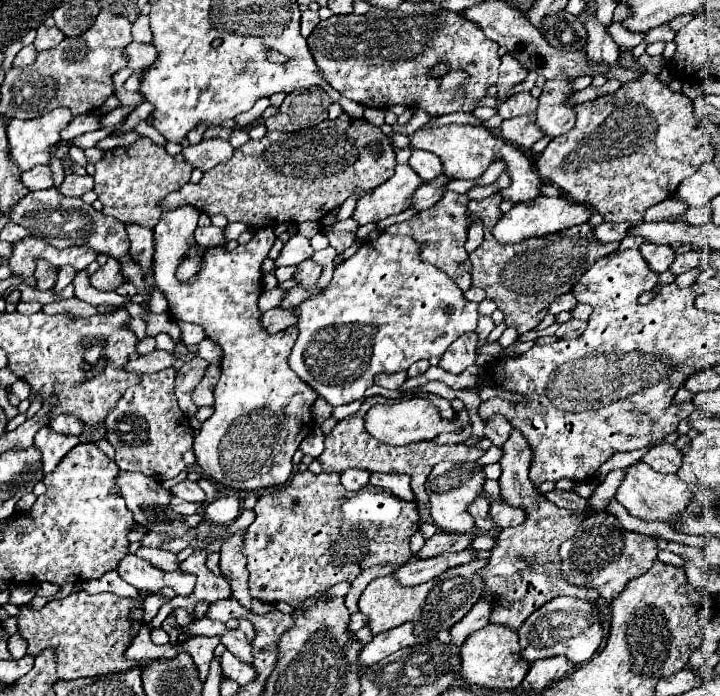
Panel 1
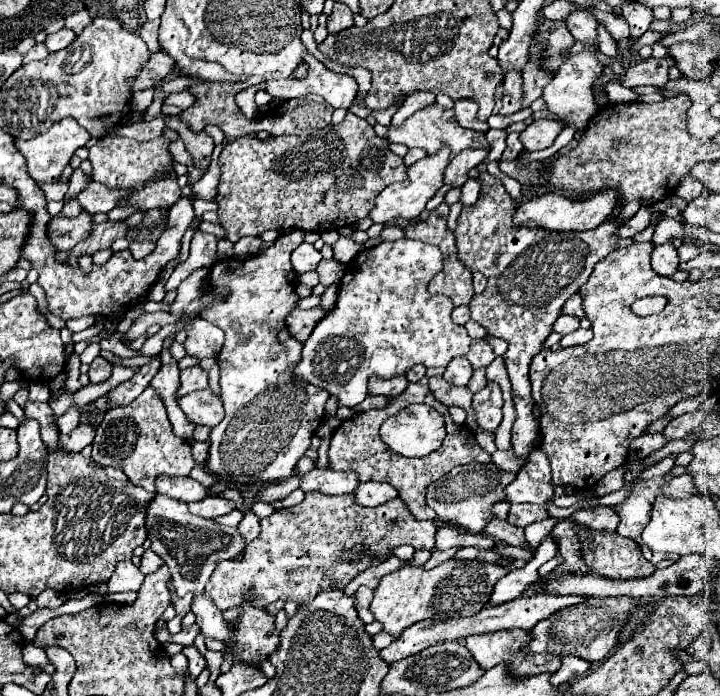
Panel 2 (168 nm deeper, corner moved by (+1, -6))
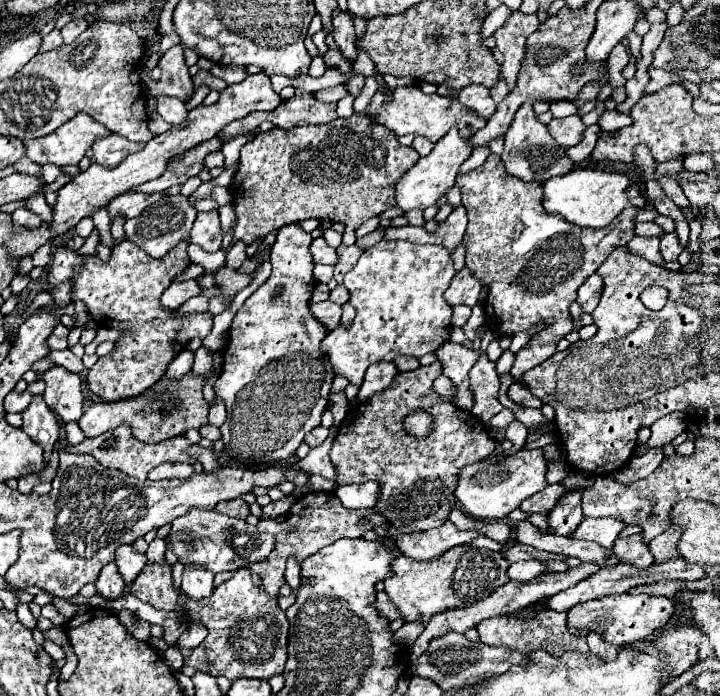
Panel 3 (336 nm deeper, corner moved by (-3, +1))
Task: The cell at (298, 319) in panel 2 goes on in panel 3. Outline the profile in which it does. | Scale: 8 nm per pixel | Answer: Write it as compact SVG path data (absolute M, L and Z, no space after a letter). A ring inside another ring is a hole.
M321 301L321 303L313 303L311 305L311 313L317 321L321 321L321 325L325 329L335 329L339 325L341 319L341 305L335 305L333 301Z

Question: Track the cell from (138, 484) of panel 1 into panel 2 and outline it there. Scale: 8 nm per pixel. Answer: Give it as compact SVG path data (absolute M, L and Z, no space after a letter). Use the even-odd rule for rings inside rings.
M157 494L149 502L149 508L147 508L147 532L149 532L149 540L153 542L151 550L155 554L159 554L165 560L165 564L169 566L169 570L171 570L171 580L175 584L177 596L185 596L187 592L191 592L191 594L205 592L205 582L211 578L217 562L219 560L235 560L243 552L243 548L247 546L245 538L239 534L237 528L229 528L229 526L223 526L223 524L219 524L215 520L195 516L195 514L191 514L187 510L187 504L183 504L179 500L173 500L169 496L161 496L161 494Z

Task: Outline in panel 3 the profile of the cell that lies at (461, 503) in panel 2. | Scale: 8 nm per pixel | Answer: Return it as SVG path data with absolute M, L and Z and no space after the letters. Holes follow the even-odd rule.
M521 449L515 455L503 457L503 455L491 455L483 461L471 463L471 469L465 473L465 467L457 475L457 489L455 489L455 499L463 507L463 511L479 521L493 521L493 519L503 519L507 513L519 507L521 501L539 493L541 489L547 487L547 461L539 459L543 457L541 449Z

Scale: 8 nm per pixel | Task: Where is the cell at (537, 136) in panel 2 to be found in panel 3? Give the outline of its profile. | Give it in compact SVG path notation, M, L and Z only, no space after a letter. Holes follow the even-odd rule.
M571 115L571 117L563 117L563 119L551 119L547 129L559 145L571 147L571 145L579 143L585 125L583 125L579 115Z

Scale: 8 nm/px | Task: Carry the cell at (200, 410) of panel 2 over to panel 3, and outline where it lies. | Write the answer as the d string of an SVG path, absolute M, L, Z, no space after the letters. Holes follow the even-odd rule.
M159 379L151 389L141 393L141 397L133 397L127 401L115 401L115 403L93 403L83 417L77 421L85 437L97 437L109 429L115 429L117 425L131 425L133 435L145 443L157 443L165 437L181 435L187 429L199 429L207 423L209 403L205 401L201 393L203 381L187 385L189 379L183 379L179 383Z

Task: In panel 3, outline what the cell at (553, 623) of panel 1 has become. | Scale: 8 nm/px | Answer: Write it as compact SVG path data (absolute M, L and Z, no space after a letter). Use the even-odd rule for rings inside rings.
M621 593L621 595L607 595L601 599L585 601L569 609L567 615L567 627L569 629L585 629L585 631L595 631L601 629L601 635L605 641L623 647L635 641L643 641L649 635L653 635L657 629L665 627L669 617L673 615L673 603L667 597L657 597L657 595L631 595L631 593Z

